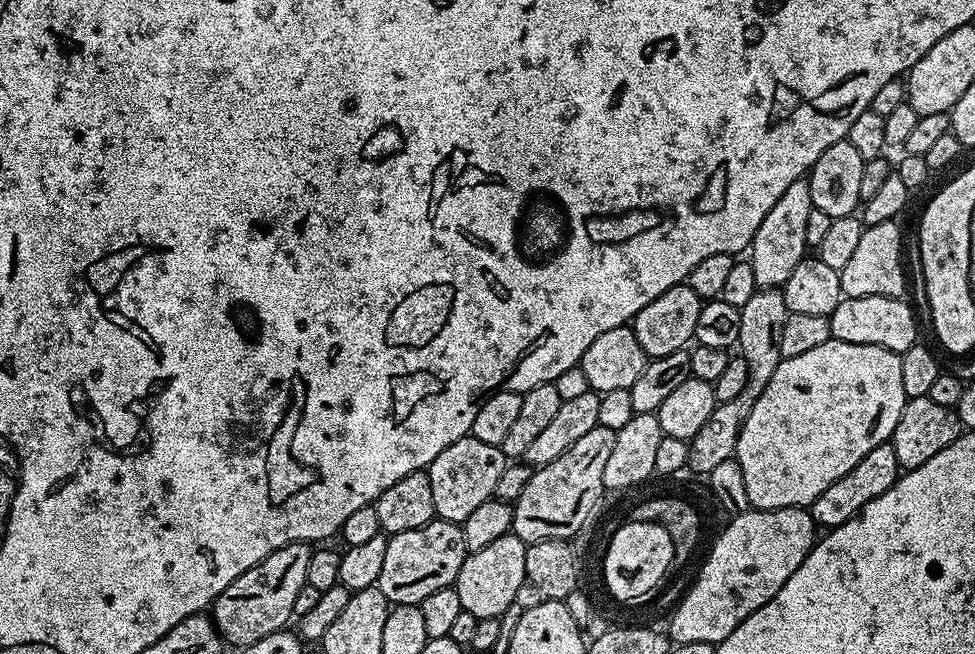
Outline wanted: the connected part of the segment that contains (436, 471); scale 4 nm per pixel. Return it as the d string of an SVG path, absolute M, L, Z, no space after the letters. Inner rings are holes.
M470 434L458 438L458 442L454 442L450 446L446 446L446 450L442 450L442 454L438 454L438 458L434 458L434 462L426 469L430 478L430 491L434 493L434 510L437 517L463 525L464 520L470 518L470 514L474 514L474 510L478 510L478 506L482 506L482 502L495 497L498 478L502 475L505 463L504 451L498 444L478 442L478 438L474 438Z

